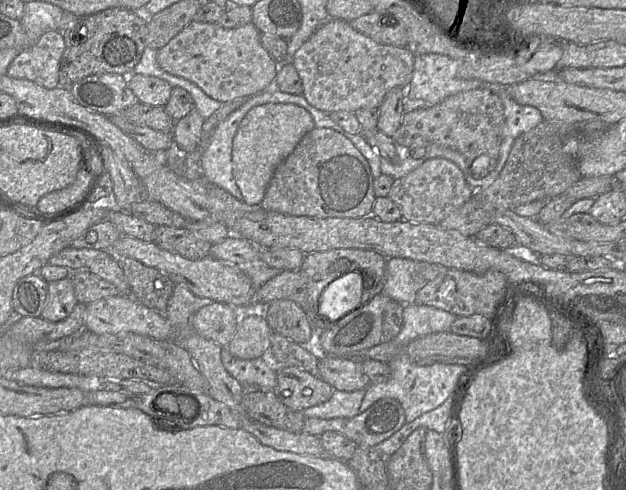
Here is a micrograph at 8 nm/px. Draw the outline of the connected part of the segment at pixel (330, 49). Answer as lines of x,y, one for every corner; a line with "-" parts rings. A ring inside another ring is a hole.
329,18
324,22
311,36
302,44
302,46
295,52
292,58
292,64
295,66
299,77
302,81
303,92
302,95
308,101
309,104
315,108
324,111
326,113
334,111
348,111
355,112
360,108
379,107
386,94
395,87
407,87
412,79
412,72
414,69
415,55
407,47
396,47
392,45
380,44
371,39
370,37
355,30
349,23
349,21

